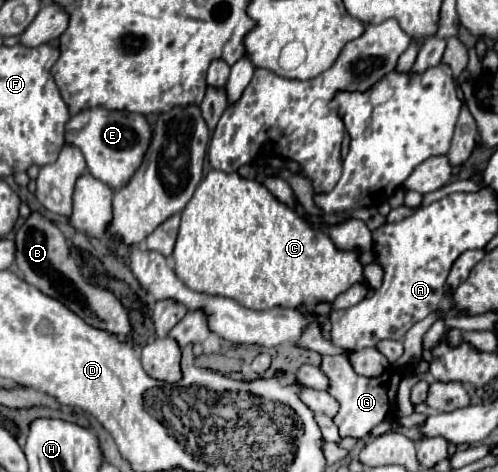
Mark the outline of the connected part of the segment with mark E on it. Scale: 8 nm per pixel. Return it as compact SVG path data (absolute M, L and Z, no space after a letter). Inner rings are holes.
M103 107L87 109L73 115L65 125L65 143L81 149L87 159L87 169L95 179L103 181L111 189L121 189L135 175L135 169L139 169L143 155L151 145L151 125L145 115L139 113L125 115Z

